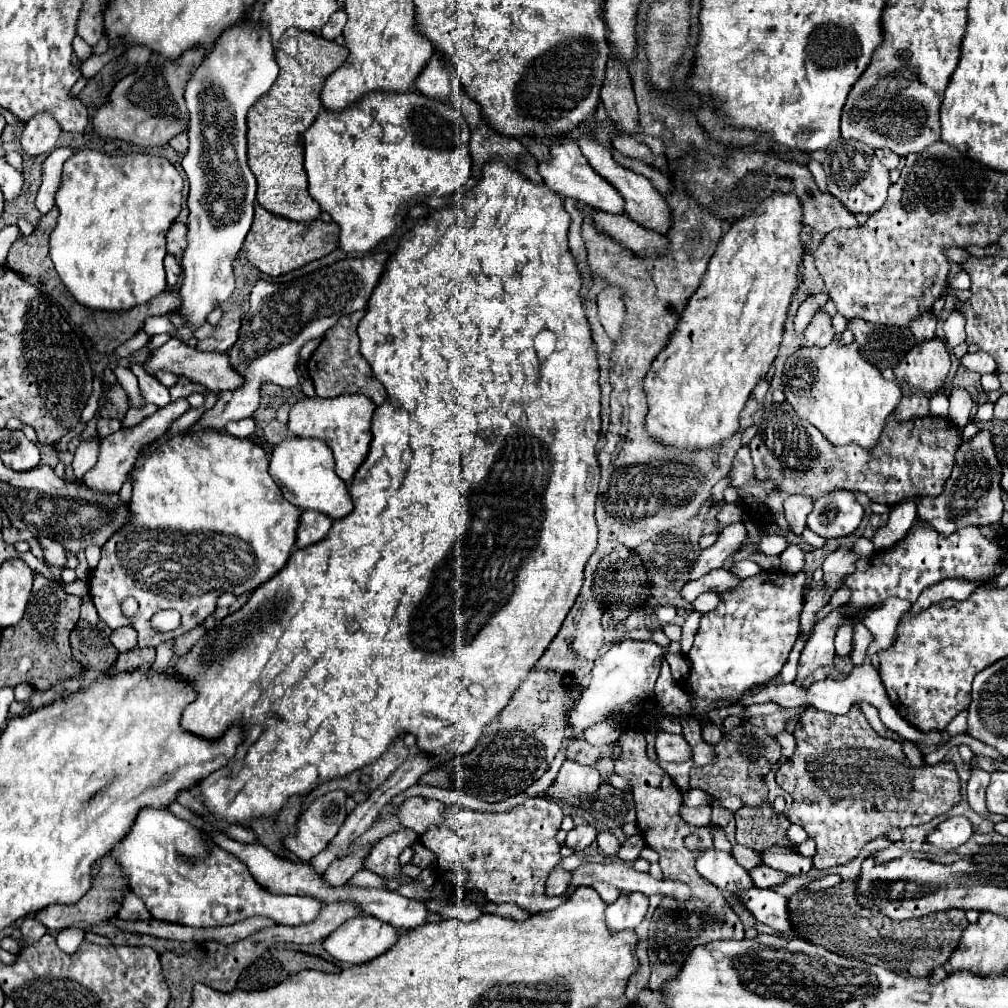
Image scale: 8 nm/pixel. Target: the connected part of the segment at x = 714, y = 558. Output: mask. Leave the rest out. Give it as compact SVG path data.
M733 523L733 525L727 525L719 539L701 551L697 563L693 565L693 571L691 571L691 579L699 579L703 577L705 573L709 573L711 569L717 569L717 567L723 567L725 561L729 561L739 549L741 545L745 543L747 539L747 527L743 523Z

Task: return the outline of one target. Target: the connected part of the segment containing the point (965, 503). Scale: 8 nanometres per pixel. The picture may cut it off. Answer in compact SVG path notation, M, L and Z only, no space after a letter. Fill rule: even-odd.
M983 429L969 441L961 441L955 453L955 467L947 479L943 493L937 497L917 499L917 517L931 523L941 535L951 535L967 525L993 525L1001 521L1003 515L1003 489L999 459L995 455L995 445L991 443L991 431Z

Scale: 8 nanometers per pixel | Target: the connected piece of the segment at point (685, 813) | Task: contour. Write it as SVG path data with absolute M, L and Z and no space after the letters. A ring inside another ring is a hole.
M699 805L699 807L683 807L681 817L691 825L709 825L711 823L711 805Z

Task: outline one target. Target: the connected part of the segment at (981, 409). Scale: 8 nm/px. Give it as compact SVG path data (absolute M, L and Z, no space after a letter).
M983 403L977 407L977 413L975 413L975 421L981 421L981 423L987 423L993 419L993 403Z

